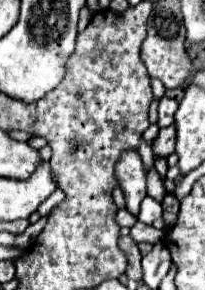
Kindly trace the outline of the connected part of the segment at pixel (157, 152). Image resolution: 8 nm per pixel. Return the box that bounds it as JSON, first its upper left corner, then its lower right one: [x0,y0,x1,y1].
[152,125,174,157]

